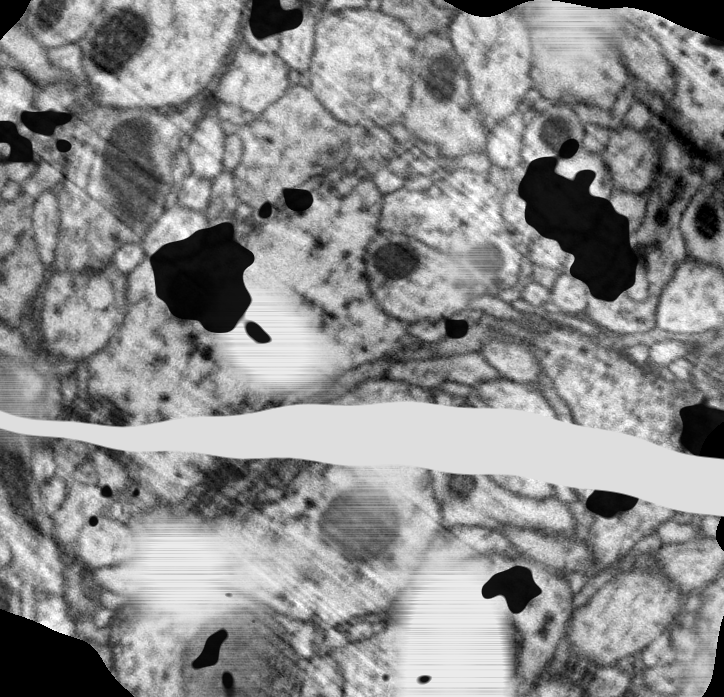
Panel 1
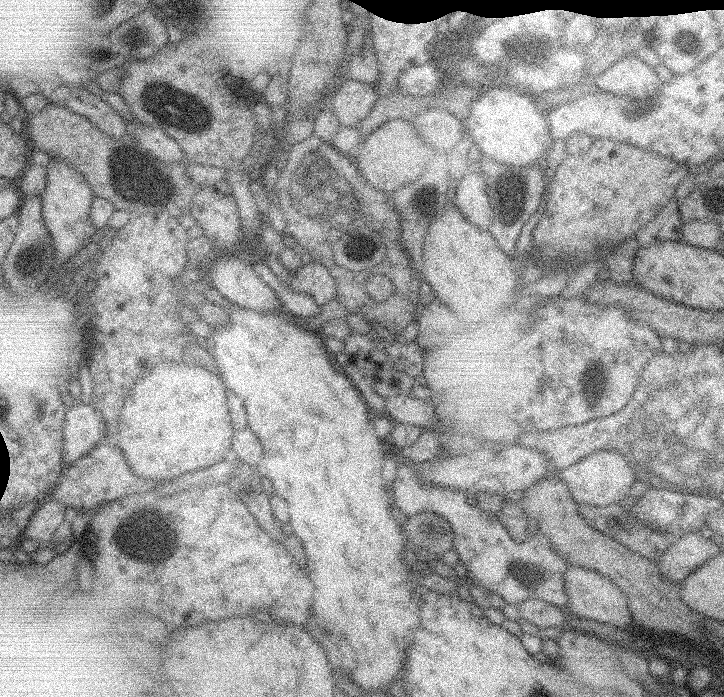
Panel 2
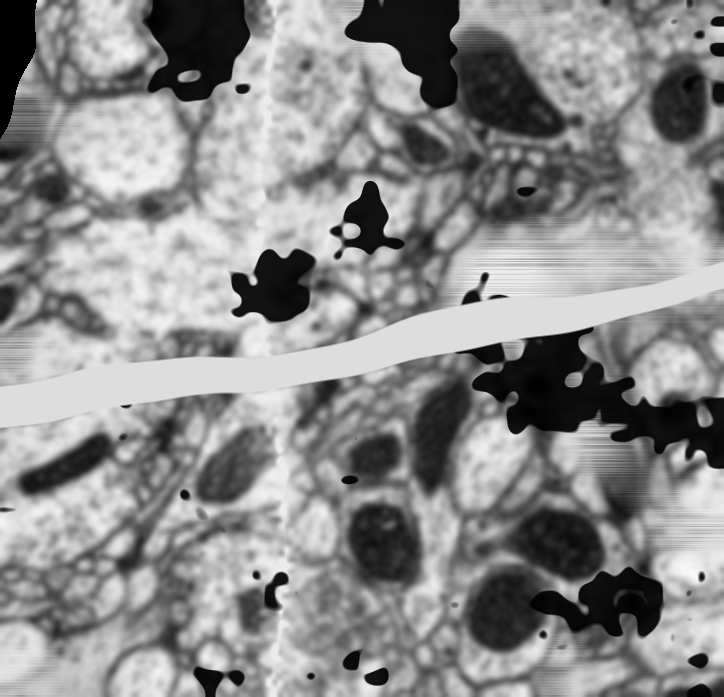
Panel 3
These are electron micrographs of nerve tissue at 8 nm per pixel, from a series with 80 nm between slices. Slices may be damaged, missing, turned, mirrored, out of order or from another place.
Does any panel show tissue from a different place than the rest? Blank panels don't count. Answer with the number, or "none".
1

